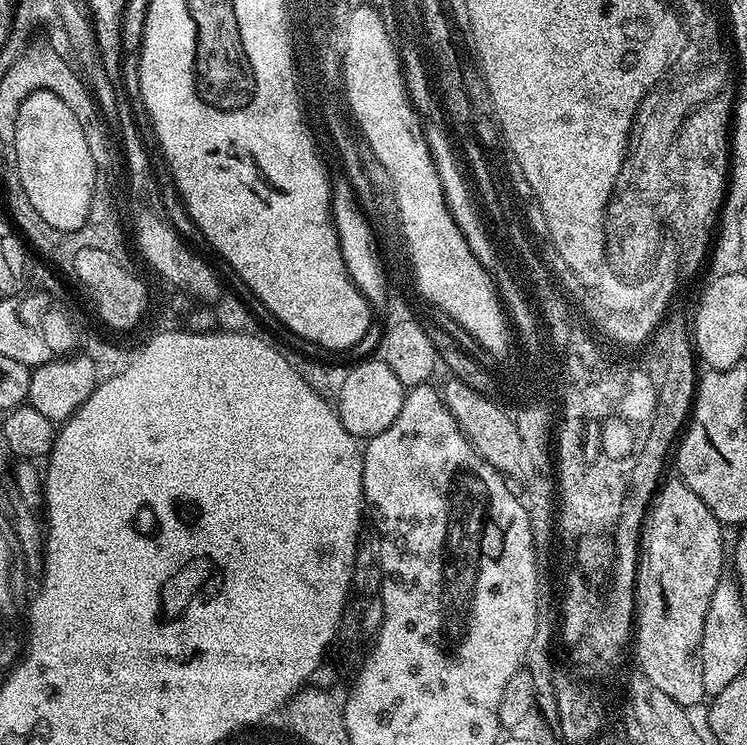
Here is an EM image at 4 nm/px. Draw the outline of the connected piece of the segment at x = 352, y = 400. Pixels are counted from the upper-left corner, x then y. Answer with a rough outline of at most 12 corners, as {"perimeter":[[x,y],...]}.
{"perimeter":[[379,358],[345,374],[334,396],[348,433],[389,428],[405,391]]}

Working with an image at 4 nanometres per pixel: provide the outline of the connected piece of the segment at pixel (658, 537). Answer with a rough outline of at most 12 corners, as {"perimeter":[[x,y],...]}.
{"perimeter":[[665,479],[640,533],[641,675],[694,708],[722,526]]}

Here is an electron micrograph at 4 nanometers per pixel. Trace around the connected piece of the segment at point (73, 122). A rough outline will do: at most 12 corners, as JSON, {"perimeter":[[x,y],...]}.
{"perimeter":[[25,98],[22,190],[50,226],[90,214],[96,156],[68,100]]}

